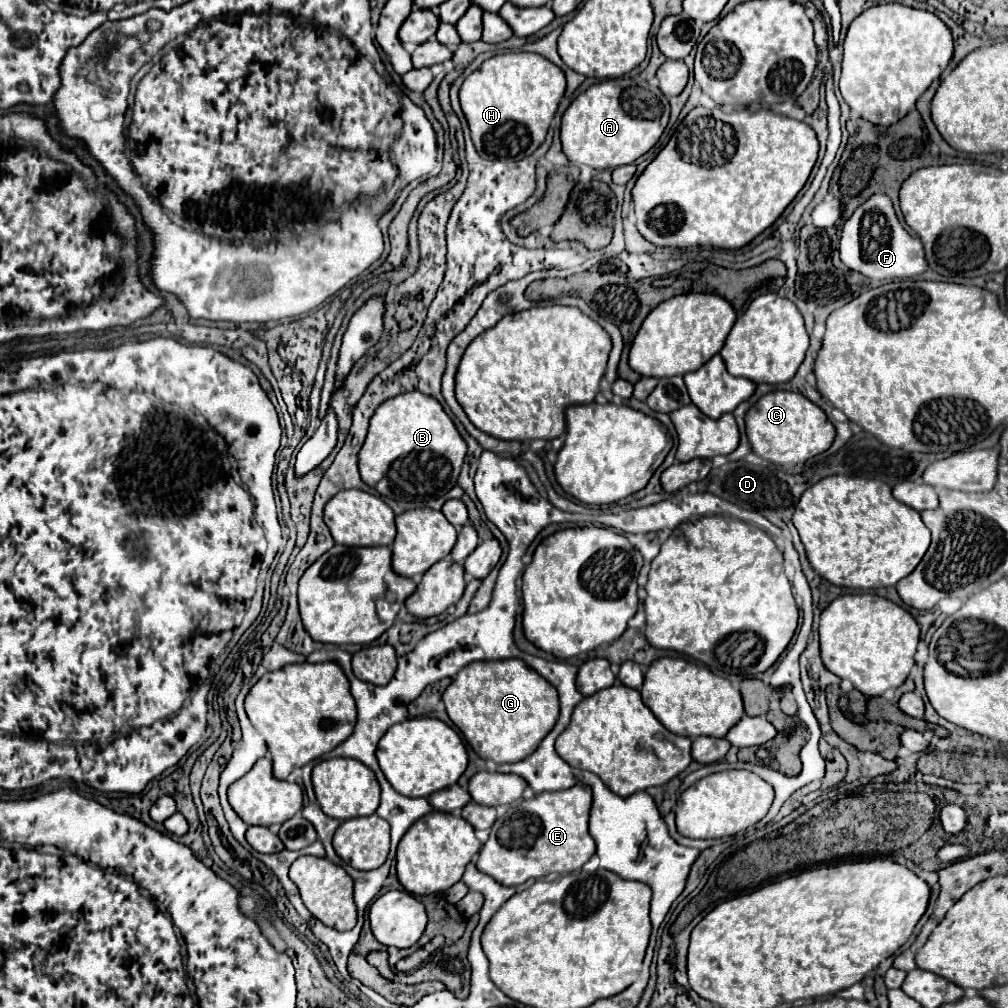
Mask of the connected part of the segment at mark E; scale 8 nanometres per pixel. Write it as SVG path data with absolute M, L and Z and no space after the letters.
M575 784L511 804L491 826L489 840L479 852L477 868L503 886L523 884L529 878L541 878L553 872L567 874L579 870L595 854L595 842L587 832L591 800L591 790Z

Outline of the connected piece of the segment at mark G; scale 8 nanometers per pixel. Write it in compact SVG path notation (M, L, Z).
M519 658L491 660L491 662L483 660L483 662L467 664L465 668L459 670L455 680L443 692L443 702L451 722L461 730L461 734L465 736L469 746L475 750L475 754L483 760L493 760L495 764L517 762L533 754L539 742L549 734L549 730L553 728L559 716L557 690Z

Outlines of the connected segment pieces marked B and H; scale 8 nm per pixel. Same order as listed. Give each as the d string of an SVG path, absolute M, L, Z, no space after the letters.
M413 390L413 392L405 392L385 400L375 410L365 444L359 450L357 466L359 466L361 480L373 490L377 490L381 496L389 500L399 500L399 502L425 502L429 498L445 496L457 484L465 454L467 454L467 444L457 432L451 418L441 408L441 404L435 402L431 396L425 396Z
M529 52L499 54L485 60L459 90L471 140L485 160L519 160L531 156L549 130L565 92L565 74L549 60Z

